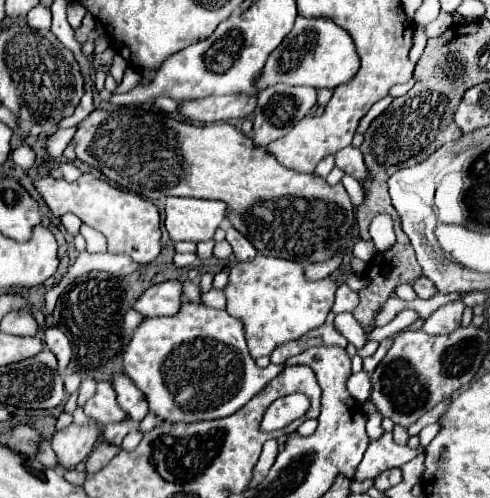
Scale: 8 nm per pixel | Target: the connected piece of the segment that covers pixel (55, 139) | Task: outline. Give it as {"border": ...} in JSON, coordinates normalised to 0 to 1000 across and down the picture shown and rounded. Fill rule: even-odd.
{"border":[[[137,257],[137,261],[116,261],[108,273],[96,277],[96,313],[104,321],[129,321],[129,301],[137,297],[145,273],[153,269],[153,257]]]}

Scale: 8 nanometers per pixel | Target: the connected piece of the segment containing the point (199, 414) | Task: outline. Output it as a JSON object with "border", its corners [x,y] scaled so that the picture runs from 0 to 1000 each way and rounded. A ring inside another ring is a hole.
{"border":[[[369,606],[357,635],[296,639],[255,711],[255,751],[296,791],[304,827],[333,847],[410,847],[480,831],[582,737],[524,739],[500,683],[500,655],[459,622]]]}

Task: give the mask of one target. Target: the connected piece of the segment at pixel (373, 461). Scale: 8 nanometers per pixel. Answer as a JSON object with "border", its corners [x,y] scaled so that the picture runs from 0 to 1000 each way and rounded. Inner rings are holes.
{"border":[[[782,867],[769,884],[753,888],[753,900],[737,924],[737,932],[724,944],[720,964],[749,964],[749,960],[769,960],[778,948],[822,936],[839,920],[847,920],[851,908],[863,900],[855,896],[851,904],[839,904],[831,896],[814,896],[802,888],[798,867]]]}

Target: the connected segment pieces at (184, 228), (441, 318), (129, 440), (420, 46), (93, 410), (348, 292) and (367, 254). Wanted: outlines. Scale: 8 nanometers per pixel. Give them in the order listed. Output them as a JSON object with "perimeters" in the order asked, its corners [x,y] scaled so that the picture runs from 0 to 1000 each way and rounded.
{"perimeters":[[[[341,398],[337,458],[353,486],[431,482],[459,438],[459,406],[406,398]]],[[[945,598],[916,606],[900,618],[892,618],[863,651],[863,663],[871,671],[916,671],[920,663],[929,663],[941,651],[941,631],[945,631]]],[[[267,863],[259,876],[255,876],[255,884],[247,888],[247,900],[255,904],[255,908],[271,908],[276,900],[280,900],[280,892],[288,888],[288,880],[292,880],[292,871],[284,867],[284,863]]],[[[851,52],[843,76],[841,76],[841,92],[835,102],[835,118],[841,127],[849,129],[855,116],[859,114],[863,100],[871,88],[871,74],[865,66],[863,52]]],[[[222,767],[198,771],[198,787],[173,807],[169,827],[186,835],[194,847],[202,847],[202,855],[214,855],[235,843],[243,847],[255,839],[255,827],[239,811],[239,791]]],[[[696,570],[688,578],[688,590],[684,590],[684,610],[676,618],[680,631],[696,631],[696,627],[720,627],[724,614],[729,614],[733,598],[729,598],[729,586],[720,586],[708,570]]],[[[735,480],[724,488],[718,508],[724,518],[751,530],[755,522],[761,522],[765,510],[771,508],[771,502],[765,498],[759,484]]]]}

